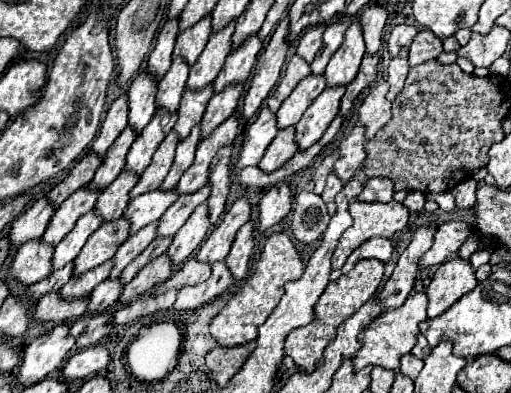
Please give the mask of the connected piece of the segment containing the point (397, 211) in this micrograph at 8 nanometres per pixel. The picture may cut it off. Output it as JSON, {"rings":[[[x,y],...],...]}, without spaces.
{"rings":[[[392,200],[388,204],[352,202],[350,216],[354,218],[354,224],[342,234],[342,238],[334,250],[334,256],[332,256],[334,270],[342,268],[346,262],[346,256],[354,248],[364,244],[368,238],[374,238],[374,236],[392,238],[396,232],[402,232],[410,222],[410,210],[396,200]]]}

